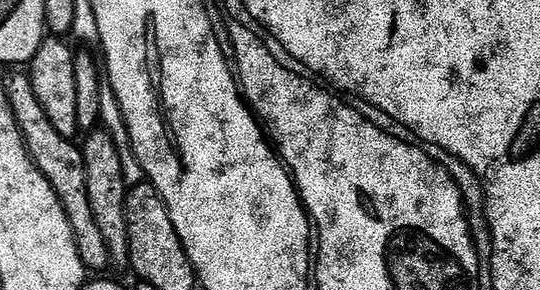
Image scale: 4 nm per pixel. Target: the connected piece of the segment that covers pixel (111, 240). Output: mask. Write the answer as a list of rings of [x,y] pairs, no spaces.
[[[97,127],[87,134],[82,141],[82,152],[86,163],[86,191],[90,195],[90,211],[94,211],[94,223],[98,223],[98,231],[102,231],[102,239],[106,239],[108,256],[111,264],[129,264],[128,220],[126,219],[126,199],[129,184],[124,180],[122,159],[118,155],[118,147],[107,129]]]

